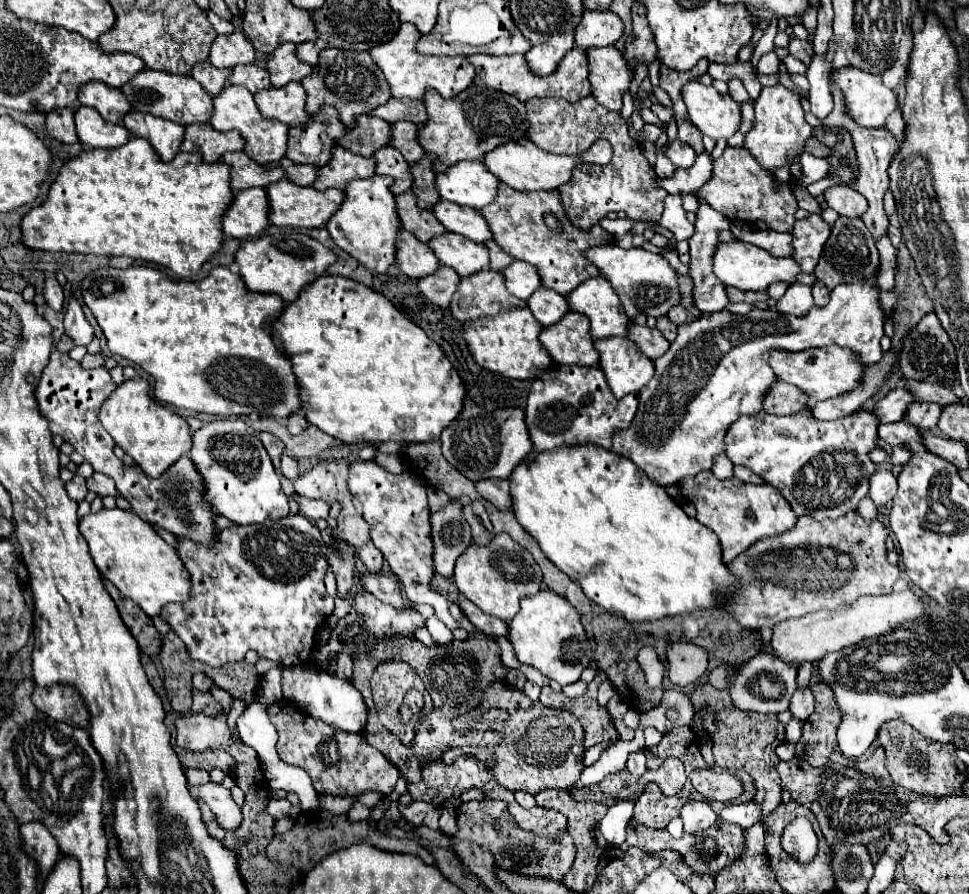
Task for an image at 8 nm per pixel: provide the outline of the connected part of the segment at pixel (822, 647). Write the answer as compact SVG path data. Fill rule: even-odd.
M906 590L900 594L892 592L888 596L862 596L854 604L842 606L834 612L820 610L800 620L780 622L778 628L774 626L772 650L776 656L796 666L800 666L806 660L816 662L816 660L822 660L830 652L838 652L846 646L854 646L866 638L882 636L894 630L898 624L914 622L918 616L924 614L924 610L926 610L926 604L916 594L912 594L912 590Z

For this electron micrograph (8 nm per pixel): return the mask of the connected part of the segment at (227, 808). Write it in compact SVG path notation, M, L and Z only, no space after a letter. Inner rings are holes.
M208 782L204 786L200 786L200 794L198 794L214 812L218 824L226 830L236 830L242 822L242 812L240 806L232 800L230 790L226 790L220 784Z

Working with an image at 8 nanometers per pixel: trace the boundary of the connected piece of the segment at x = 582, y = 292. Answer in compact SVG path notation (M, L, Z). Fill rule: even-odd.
M602 276L584 280L574 292L566 296L568 308L588 316L592 338L606 336L626 336L628 334L628 316L622 310L620 298L612 286Z

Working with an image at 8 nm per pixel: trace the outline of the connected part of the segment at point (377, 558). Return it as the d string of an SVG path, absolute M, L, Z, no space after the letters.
M368 542L366 546L362 546L360 548L360 560L364 562L364 566L370 570L370 572L382 572L384 570L384 558L382 558L382 552L378 552L378 548L372 544L372 542Z

